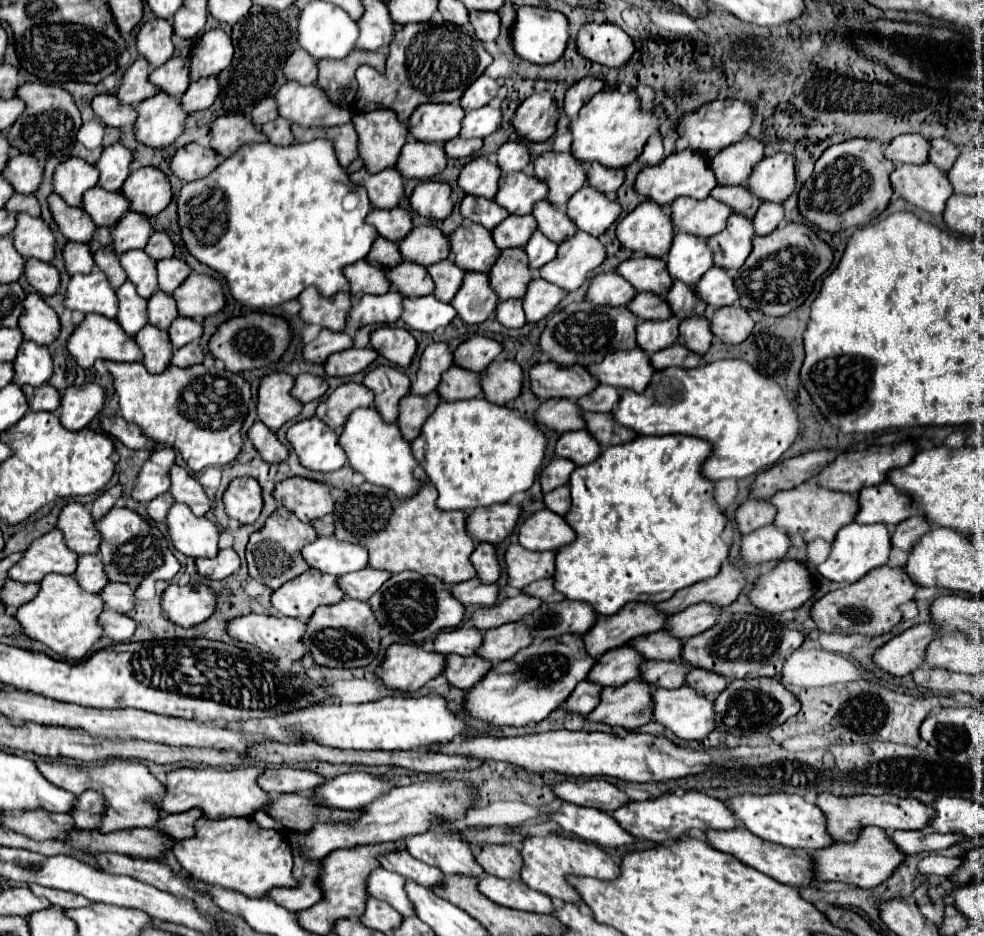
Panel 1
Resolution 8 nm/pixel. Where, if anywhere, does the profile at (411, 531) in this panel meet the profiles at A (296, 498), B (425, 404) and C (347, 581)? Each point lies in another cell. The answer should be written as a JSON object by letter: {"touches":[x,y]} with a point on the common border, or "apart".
{"A":{"touches":[333,504]},"B":"apart","C":{"touches":[380,569]}}

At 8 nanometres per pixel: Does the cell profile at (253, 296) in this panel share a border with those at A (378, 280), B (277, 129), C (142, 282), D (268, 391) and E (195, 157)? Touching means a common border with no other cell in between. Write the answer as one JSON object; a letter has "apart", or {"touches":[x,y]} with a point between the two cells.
{"A":{"touches":[345,266]},"B":{"touches":[279,145]},"C":"apart","D":"apart","E":{"touches":[203,175]}}

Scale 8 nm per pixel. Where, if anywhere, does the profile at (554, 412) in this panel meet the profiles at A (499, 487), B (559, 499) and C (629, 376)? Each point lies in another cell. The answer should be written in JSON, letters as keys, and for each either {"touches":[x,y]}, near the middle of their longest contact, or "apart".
{"A":{"touches":[536,423]},"B":"apart","C":"apart"}

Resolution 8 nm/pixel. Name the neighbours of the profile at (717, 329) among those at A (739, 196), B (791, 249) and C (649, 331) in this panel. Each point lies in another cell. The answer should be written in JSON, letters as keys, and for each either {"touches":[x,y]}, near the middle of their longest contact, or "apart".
{"A":"apart","B":{"touches":[744,308]},"C":"apart"}

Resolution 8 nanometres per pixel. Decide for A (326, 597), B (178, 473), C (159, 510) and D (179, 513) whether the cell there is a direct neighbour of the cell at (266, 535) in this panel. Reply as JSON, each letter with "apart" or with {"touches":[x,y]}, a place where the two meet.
{"A":{"touches":[290,580]},"B":"apart","C":"apart","D":"apart"}

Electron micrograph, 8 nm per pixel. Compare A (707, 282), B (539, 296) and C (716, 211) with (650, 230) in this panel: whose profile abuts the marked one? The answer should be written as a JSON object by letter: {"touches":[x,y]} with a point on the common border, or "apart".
{"A":"apart","B":"apart","C":{"touches":[671,223]}}

